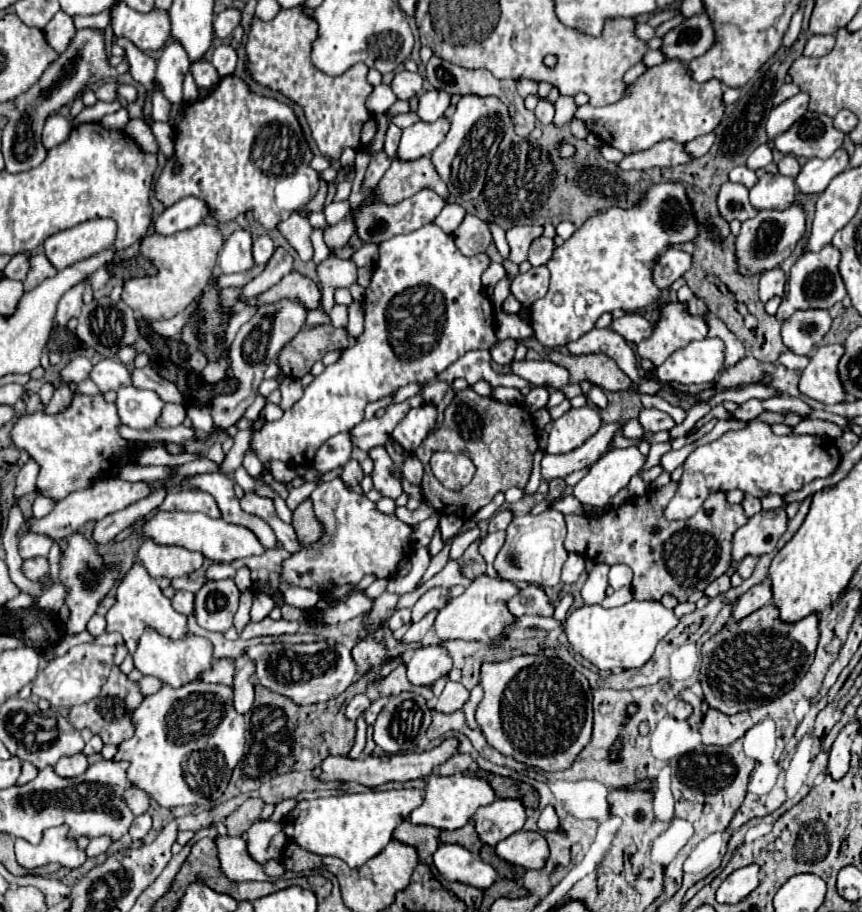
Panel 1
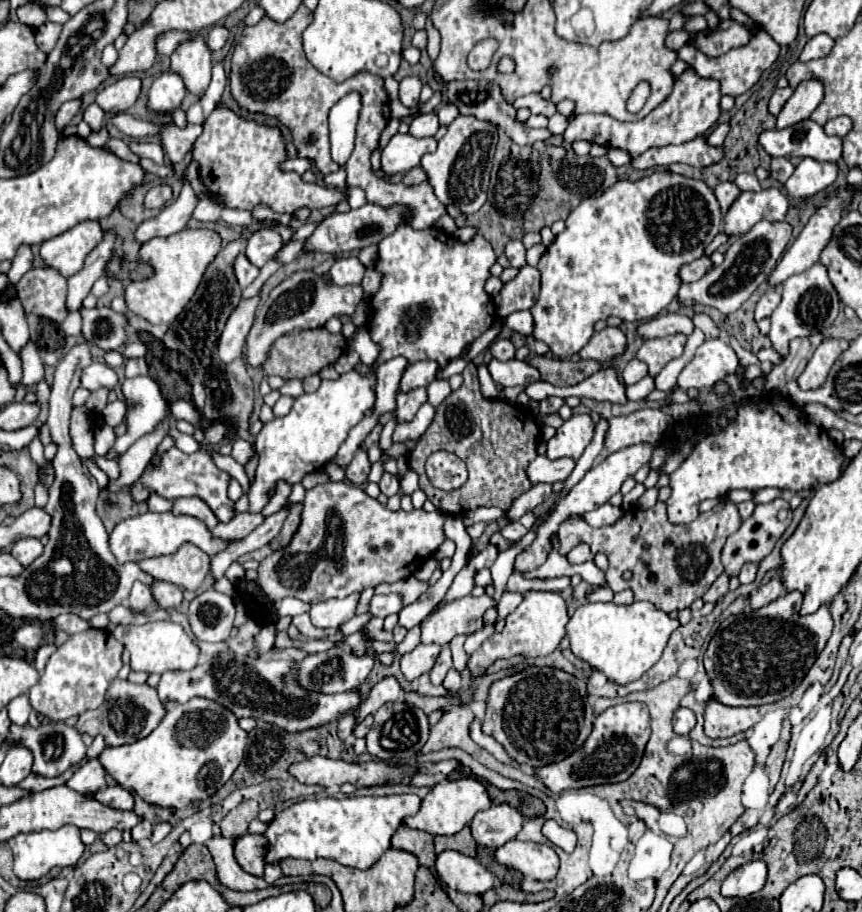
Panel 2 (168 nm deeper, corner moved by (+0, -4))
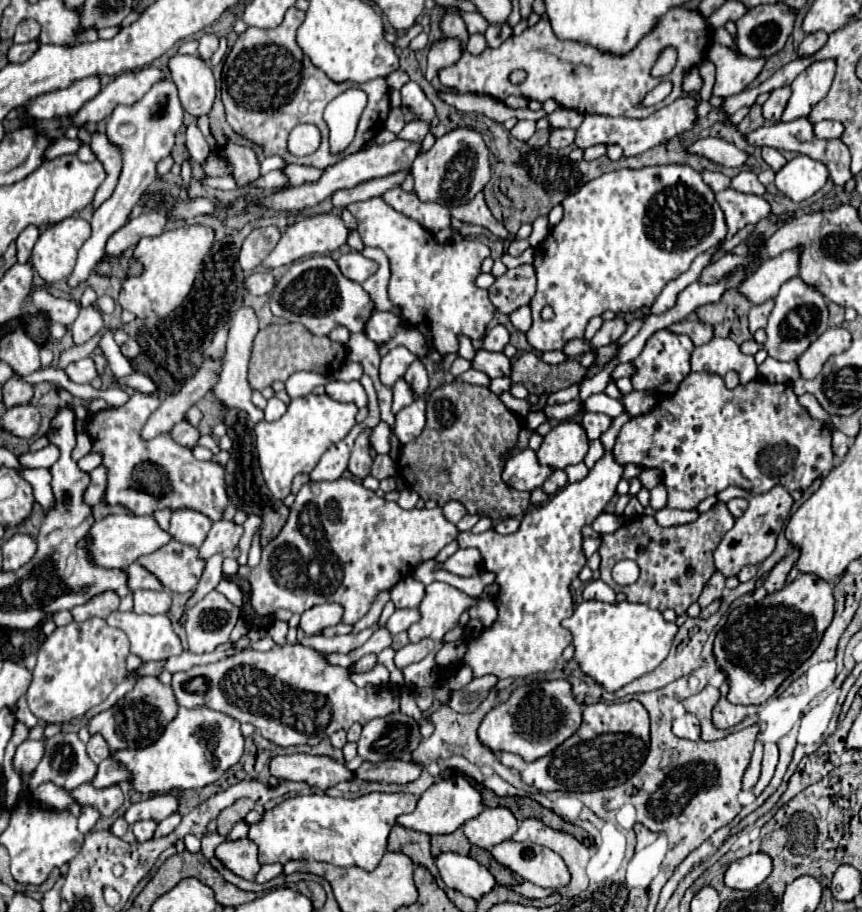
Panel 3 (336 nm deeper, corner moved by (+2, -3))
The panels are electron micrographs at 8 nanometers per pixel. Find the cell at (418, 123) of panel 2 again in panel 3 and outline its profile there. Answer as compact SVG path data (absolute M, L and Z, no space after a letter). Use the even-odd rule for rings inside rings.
M413 120L413 122L409 122L409 124L403 126L403 130L397 134L397 138L409 140L409 142L421 142L427 132L429 132L429 122Z

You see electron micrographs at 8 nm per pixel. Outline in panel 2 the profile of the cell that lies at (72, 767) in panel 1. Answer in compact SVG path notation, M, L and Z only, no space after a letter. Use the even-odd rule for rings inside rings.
M91 759L87 765L75 771L73 777L67 781L67 787L77 793L87 793L87 791L95 793L103 785L105 785L105 769L97 759Z

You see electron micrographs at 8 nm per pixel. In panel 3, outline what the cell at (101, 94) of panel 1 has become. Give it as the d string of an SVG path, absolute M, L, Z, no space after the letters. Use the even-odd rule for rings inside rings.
M153 66L123 72L115 76L105 88L101 88L101 92L93 100L89 100L75 116L69 118L69 122L75 128L87 122L101 122L113 112L117 104L127 104L127 106L135 104L149 92L149 88L155 82L161 82L163 78L165 78L163 70Z

